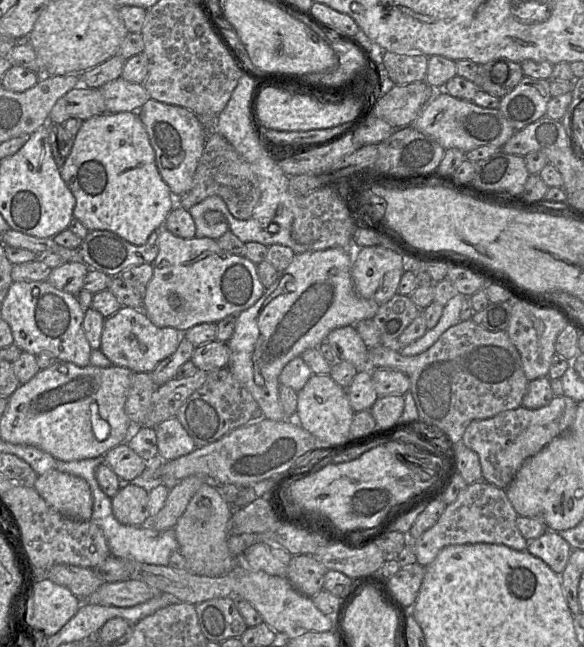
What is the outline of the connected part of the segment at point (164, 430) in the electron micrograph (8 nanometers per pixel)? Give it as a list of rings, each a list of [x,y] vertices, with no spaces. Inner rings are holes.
[[[176,417],[169,418],[155,428],[158,458],[171,461],[193,452],[197,447]]]

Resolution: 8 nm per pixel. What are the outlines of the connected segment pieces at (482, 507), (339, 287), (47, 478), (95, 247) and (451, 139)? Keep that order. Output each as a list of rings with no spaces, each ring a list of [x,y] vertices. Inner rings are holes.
[[[485,480],[476,481],[462,489],[456,500],[446,508],[434,526],[426,530],[417,540],[410,541],[417,563],[428,566],[446,546],[464,544],[500,544],[517,551],[525,551],[528,541],[517,525],[517,512],[509,501],[505,489]]]
[[[343,248],[306,251],[295,254],[289,266],[279,273],[273,285],[265,289],[262,297],[237,318],[234,332],[226,342],[230,352],[228,368],[233,376],[253,396],[263,417],[273,421],[286,419],[279,400],[279,375],[285,365],[304,351],[317,348],[334,329],[354,325],[364,319],[373,319],[379,305],[372,299],[358,295],[353,286],[351,268],[353,251]]]
[[[50,469],[38,475],[34,489],[61,515],[79,521],[91,519],[93,496],[83,478]]]
[[[109,230],[89,231],[80,246],[82,261],[90,270],[104,272],[110,277],[120,276],[121,273],[134,266],[152,264],[159,253],[159,231],[154,231],[143,245],[133,245],[119,235]]]
[[[443,89],[436,90],[434,96],[423,106],[418,117],[410,126],[432,137],[444,149],[457,148],[464,153],[486,145],[501,149],[515,132],[498,108],[481,107],[472,101],[453,97]]]

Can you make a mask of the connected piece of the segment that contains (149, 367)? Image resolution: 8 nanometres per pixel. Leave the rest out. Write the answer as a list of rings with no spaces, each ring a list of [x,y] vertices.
[[[122,306],[118,312],[105,319],[100,350],[112,365],[127,368],[133,373],[151,373],[160,361],[177,350],[182,334],[172,327],[157,327],[143,310]]]

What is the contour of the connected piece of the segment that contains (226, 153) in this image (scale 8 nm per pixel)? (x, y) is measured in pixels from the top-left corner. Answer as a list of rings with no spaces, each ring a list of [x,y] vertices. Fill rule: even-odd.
[[[210,131],[195,173],[191,189],[177,198],[177,206],[189,210],[210,196],[220,196],[234,217],[248,220],[260,201],[261,190],[258,175],[252,166],[236,151],[233,145],[218,132]]]

